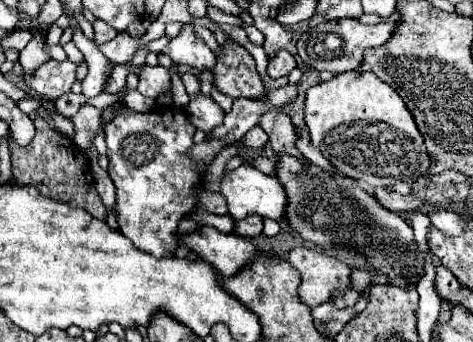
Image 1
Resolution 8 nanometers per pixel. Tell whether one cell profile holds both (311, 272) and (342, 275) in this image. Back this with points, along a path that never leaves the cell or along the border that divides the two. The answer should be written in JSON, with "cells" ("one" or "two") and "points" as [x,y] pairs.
{"cells":"one","points":[[342,274]]}

